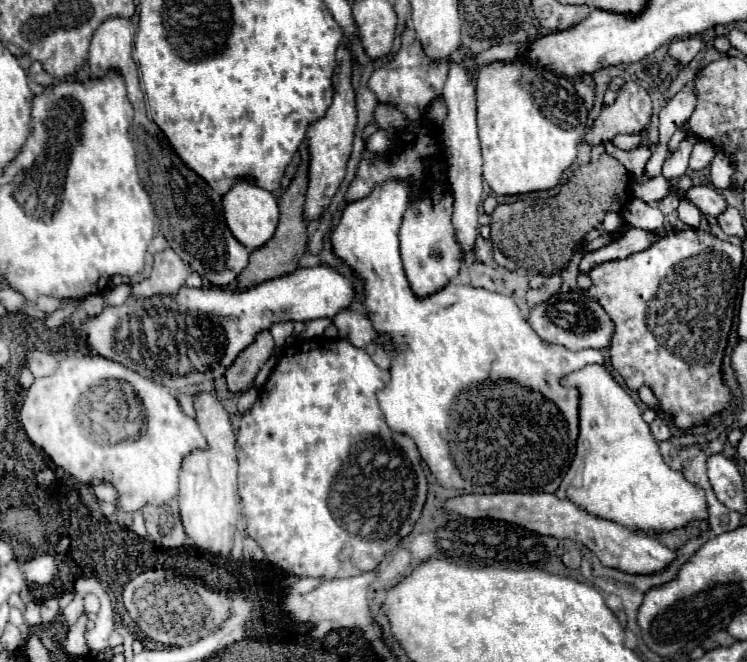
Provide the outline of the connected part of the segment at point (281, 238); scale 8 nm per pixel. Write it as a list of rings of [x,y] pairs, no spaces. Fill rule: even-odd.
[[[302,142],[302,146],[300,146],[300,156],[302,156],[302,162],[300,162],[298,170],[296,170],[296,176],[294,176],[292,184],[288,186],[288,190],[278,200],[278,204],[280,204],[280,222],[278,222],[278,228],[276,228],[274,236],[264,246],[260,246],[258,250],[254,250],[250,254],[248,266],[238,276],[238,288],[240,290],[246,290],[250,286],[256,286],[256,284],[262,284],[266,280],[280,278],[284,274],[294,272],[298,268],[300,258],[306,252],[308,230],[306,230],[306,220],[304,220],[304,200],[306,200],[306,190],[308,190],[308,180],[310,180],[308,178],[310,152],[308,152],[308,144],[306,142]]]

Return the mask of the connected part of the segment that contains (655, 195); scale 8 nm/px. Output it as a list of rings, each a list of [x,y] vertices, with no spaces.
[[[642,174],[640,178],[634,178],[634,180],[640,184],[640,200],[644,202],[656,202],[668,196],[668,180],[664,176],[650,178]]]

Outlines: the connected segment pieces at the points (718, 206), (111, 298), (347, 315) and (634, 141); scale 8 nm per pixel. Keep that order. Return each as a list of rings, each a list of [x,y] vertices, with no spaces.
[[[692,186],[684,194],[684,198],[688,198],[694,206],[698,206],[702,214],[710,214],[710,216],[718,216],[726,208],[722,194],[710,186]]]
[[[120,284],[120,286],[116,286],[116,288],[108,294],[108,304],[110,304],[110,306],[120,306],[120,304],[124,304],[126,298],[130,296],[130,292],[132,292],[132,286],[130,286],[130,284]]]
[[[342,310],[332,318],[332,322],[338,328],[338,336],[356,348],[366,348],[376,338],[372,322],[366,318],[366,314]]]
[[[634,132],[634,134],[618,134],[612,140],[612,144],[616,144],[622,150],[636,150],[640,146],[640,142],[642,142],[640,132]]]

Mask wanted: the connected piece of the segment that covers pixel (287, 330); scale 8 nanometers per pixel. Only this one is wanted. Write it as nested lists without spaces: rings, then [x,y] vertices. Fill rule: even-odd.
[[[294,322],[274,324],[274,326],[270,328],[270,332],[272,332],[272,336],[274,336],[274,342],[276,342],[278,346],[284,346],[284,342],[286,342],[286,338],[292,334],[292,330],[294,330]]]

